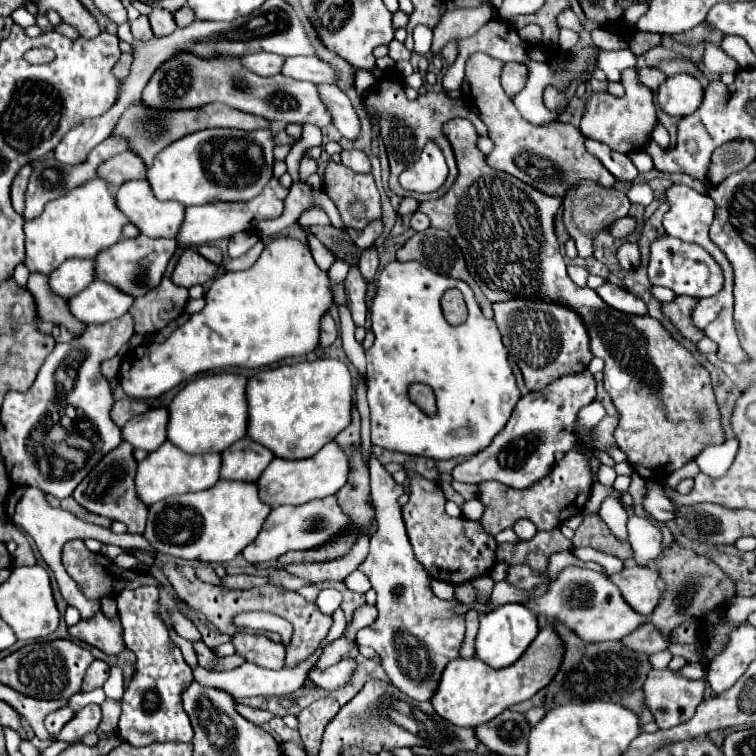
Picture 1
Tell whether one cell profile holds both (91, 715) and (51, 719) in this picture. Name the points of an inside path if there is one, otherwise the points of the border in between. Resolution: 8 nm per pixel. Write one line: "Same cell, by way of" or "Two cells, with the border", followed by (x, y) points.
Two cells, with the border (57, 739), (59, 733), (61, 732), (61, 729), (63, 729), (63, 727), (68, 723), (68, 720), (73, 719), (73, 717), (76, 715), (76, 712)

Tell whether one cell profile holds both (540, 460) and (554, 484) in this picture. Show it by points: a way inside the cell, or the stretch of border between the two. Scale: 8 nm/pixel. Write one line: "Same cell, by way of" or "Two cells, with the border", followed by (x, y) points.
Two cells, with the border (479, 484), (483, 481), (495, 480), (508, 488), (530, 490), (530, 488), (542, 482), (544, 478), (547, 478), (555, 461)

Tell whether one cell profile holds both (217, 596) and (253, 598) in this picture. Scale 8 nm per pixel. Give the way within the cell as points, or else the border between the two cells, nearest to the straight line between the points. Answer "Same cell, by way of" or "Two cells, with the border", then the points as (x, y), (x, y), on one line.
Same cell, by way of (240, 606)

